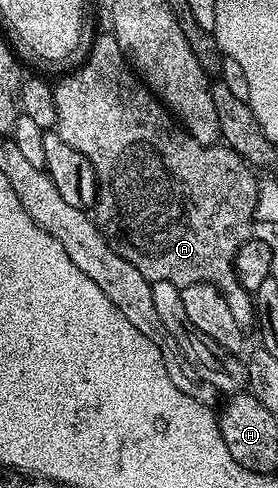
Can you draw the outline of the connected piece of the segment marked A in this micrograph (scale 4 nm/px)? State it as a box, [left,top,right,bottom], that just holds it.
[54,31,257,331]

